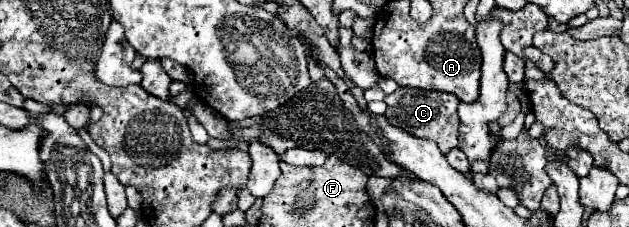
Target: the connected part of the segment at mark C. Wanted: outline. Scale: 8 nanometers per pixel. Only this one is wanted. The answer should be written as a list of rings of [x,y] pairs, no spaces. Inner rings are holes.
[[[398,87],[392,95],[386,95],[384,101],[388,103],[386,117],[390,119],[392,125],[402,127],[404,131],[408,131],[416,137],[436,141],[444,155],[448,153],[448,149],[458,145],[458,115],[456,115],[456,109],[458,109],[460,101],[452,93]]]

